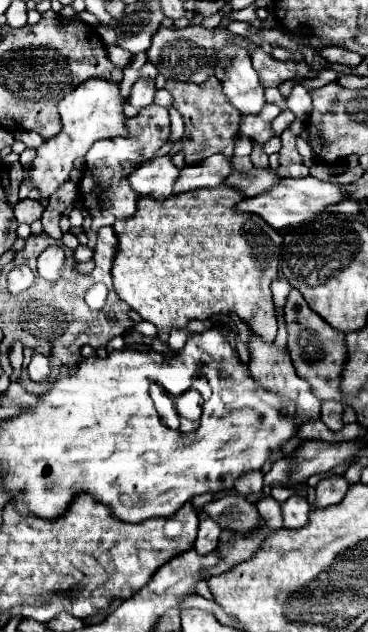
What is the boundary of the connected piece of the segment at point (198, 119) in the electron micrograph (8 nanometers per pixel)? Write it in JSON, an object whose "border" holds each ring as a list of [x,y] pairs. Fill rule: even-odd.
{"border":[[[209,77],[203,83],[189,83],[189,81],[175,81],[167,79],[165,87],[173,95],[173,107],[183,115],[185,121],[185,135],[183,135],[183,151],[185,151],[185,163],[193,165],[209,155],[225,153],[233,155],[233,141],[239,133],[241,115],[235,107],[229,105],[225,99],[225,93],[221,91],[221,83],[215,77]],[[203,149],[203,153],[201,153]]]}

